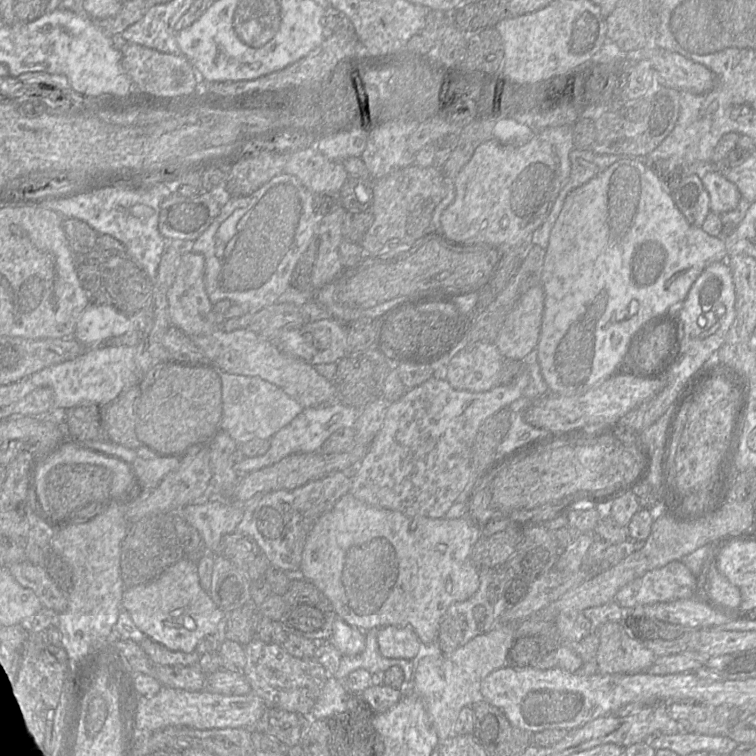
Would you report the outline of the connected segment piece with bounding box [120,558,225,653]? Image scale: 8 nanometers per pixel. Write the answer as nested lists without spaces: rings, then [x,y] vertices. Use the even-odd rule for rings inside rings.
[[[185,558],[168,567],[154,580],[125,590],[120,604],[145,636],[173,652],[194,652],[203,638],[221,633],[222,620],[225,616],[224,612],[216,607],[209,593],[202,589],[199,583],[197,564]]]

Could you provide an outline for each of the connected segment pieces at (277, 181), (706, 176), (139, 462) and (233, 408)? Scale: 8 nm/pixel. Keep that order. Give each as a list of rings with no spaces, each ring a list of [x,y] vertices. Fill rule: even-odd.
[[[285,173],[273,177],[251,195],[237,198],[231,197],[221,207],[219,215],[212,224],[190,244],[190,251],[203,255],[205,259],[204,285],[210,303],[214,305],[220,300],[228,299],[232,304],[240,305],[246,312],[247,318],[262,308],[276,303],[279,297],[289,288],[291,275],[299,258],[307,250],[312,240],[314,240],[314,235],[317,238],[317,225],[320,222],[320,217],[323,216],[317,215],[314,210],[314,193],[307,189],[298,178]]]
[[[707,168],[695,173],[701,178],[710,197],[710,211],[718,215],[734,210],[741,199],[735,184],[727,180],[714,168]]]
[[[159,456],[153,459],[137,458],[130,463],[139,476],[144,493],[155,489],[163,478],[180,467],[181,460],[175,457]]]
[[[214,368],[221,379],[222,419],[220,428],[237,443],[253,439],[270,440],[288,425],[304,408],[282,389],[258,377],[229,374]]]

